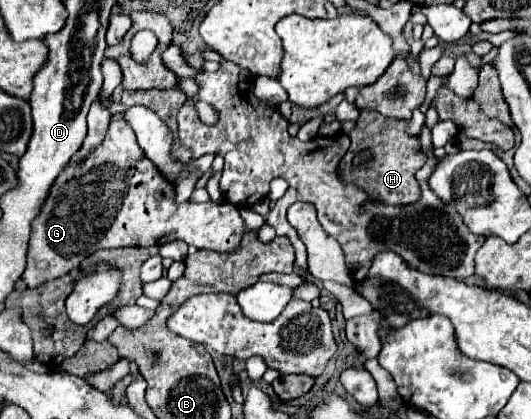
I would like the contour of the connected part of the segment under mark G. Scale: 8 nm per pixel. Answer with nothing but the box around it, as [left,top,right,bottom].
[22,115,244,289]

